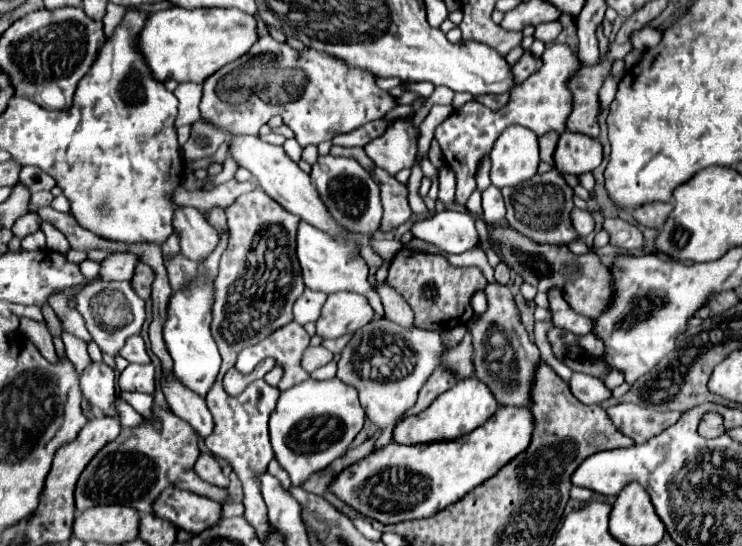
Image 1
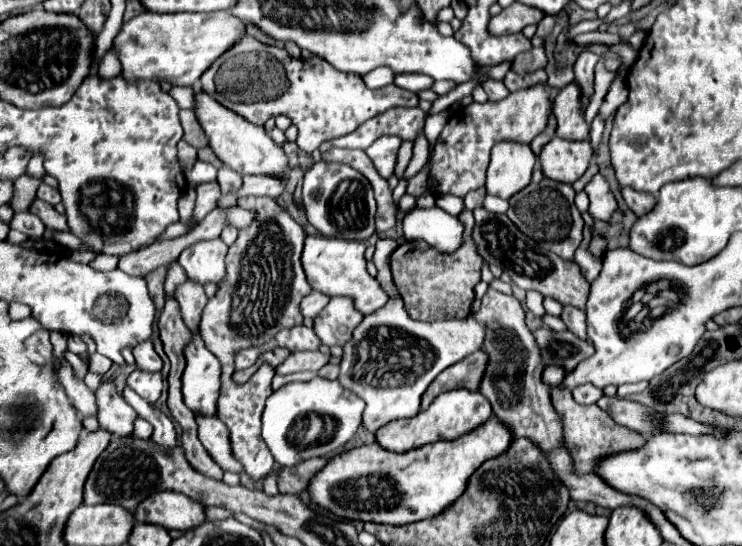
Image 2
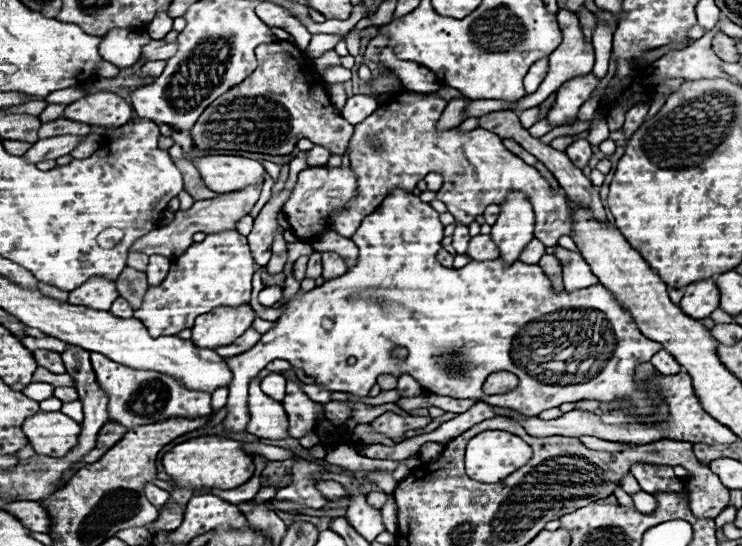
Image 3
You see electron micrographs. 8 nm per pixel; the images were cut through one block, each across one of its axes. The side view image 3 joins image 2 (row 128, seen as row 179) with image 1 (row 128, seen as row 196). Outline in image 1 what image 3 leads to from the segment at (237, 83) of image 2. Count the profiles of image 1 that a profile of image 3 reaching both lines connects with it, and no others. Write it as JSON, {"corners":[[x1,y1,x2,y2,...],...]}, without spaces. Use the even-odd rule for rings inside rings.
{"corners":[[262,36,246,56,220,68,204,82,200,118,230,136,244,136,244,134,258,136,260,126,264,126,272,116,282,116,284,124,294,132,298,144,306,148,310,144,316,146,324,140,332,140,332,136,350,132,352,128,358,128,366,122,378,120,394,106,396,106,394,98,386,90,380,90,376,86,376,76,372,72,348,66,346,62,342,62,340,58,328,52,320,52,314,48,296,50,290,48,288,44,276,42,270,36]]}

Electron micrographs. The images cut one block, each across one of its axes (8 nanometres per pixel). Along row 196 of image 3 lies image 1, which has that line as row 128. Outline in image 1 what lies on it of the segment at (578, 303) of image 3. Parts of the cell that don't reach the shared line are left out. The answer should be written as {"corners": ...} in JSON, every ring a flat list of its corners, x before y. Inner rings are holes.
{"corners":[[416,98,412,104,412,115,400,118,390,124,382,136,374,138,364,146,372,162,384,168,388,174,396,176,404,168,412,168,418,156,418,138,420,130,413,124,413,115,422,108,424,98]]}

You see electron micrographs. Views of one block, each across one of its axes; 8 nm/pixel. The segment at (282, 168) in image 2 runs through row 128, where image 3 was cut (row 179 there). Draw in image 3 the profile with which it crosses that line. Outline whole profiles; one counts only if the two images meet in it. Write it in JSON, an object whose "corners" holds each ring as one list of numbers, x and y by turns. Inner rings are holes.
{"corners":[[202,156,192,162,198,166,204,184,218,194,262,186,266,174,258,160,242,156]]}

